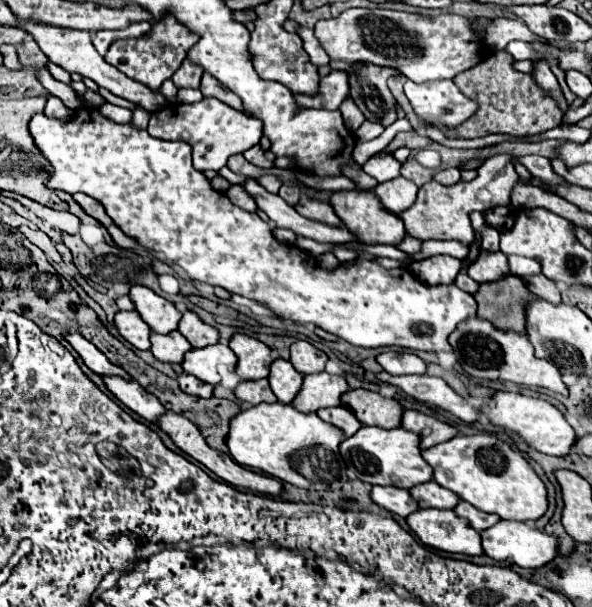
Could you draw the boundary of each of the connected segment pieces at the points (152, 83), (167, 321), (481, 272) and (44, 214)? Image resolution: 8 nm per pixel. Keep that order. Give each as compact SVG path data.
M170 15L170 17L154 23L150 35L144 35L144 37L138 37L138 39L120 39L120 41L114 41L110 45L110 49L108 49L108 53L106 53L106 61L110 65L114 65L116 69L120 69L130 79L144 83L152 91L158 91L162 81L170 79L174 75L174 71L178 71L178 67L186 59L186 53L190 51L190 47L196 41L198 41L198 35L188 31L182 23L178 23Z
M134 285L130 289L130 299L152 331L170 333L178 329L178 321L182 313L168 299L160 297L158 293L154 293L144 285Z
M480 249L476 261L472 261L468 269L468 275L478 283L498 281L508 273L510 273L508 257L502 251L484 251L484 249Z
M8 195L12 199L18 199L22 205L26 205L32 213L36 213L42 221L48 221L54 229L60 229L64 233L70 233L70 235L76 235L80 231L80 219L68 211L56 211L56 209L50 209L50 207L44 207L32 199L26 199L22 195Z

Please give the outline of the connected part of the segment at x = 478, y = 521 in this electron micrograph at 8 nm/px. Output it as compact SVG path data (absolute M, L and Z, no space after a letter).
M460 501L460 503L454 507L454 513L456 513L458 517L466 519L474 531L484 531L484 529L488 529L488 527L492 527L492 525L496 525L496 523L500 521L498 515L478 511L476 507L470 507L470 503L466 503L466 501Z

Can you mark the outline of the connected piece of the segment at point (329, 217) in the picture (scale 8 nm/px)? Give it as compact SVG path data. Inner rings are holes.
M302 195L300 203L294 209L302 217L308 217L308 219L314 219L314 221L320 221L320 223L326 223L326 225L332 225L332 227L340 227L342 225L342 221L334 213L332 205L330 203L324 203L324 201L318 201L318 199L310 199L310 197Z

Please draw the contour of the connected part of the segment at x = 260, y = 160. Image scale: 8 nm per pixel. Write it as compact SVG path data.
M260 145L250 147L250 149L244 153L244 157L246 157L250 163L258 165L258 167L272 167L272 161L268 161L268 159L264 157L264 151L262 151Z

